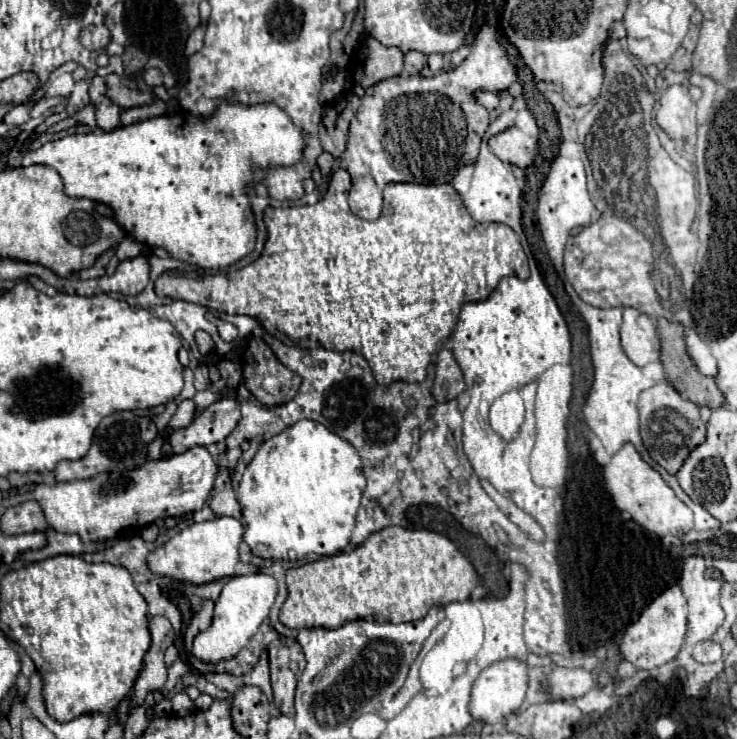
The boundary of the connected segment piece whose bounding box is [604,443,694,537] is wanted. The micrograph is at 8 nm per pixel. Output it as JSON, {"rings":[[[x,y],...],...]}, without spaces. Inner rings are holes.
{"rings":[[[624,443],[620,451],[612,457],[612,461],[604,469],[604,481],[606,489],[614,499],[614,505],[620,511],[626,511],[632,515],[632,519],[642,525],[644,529],[666,537],[666,535],[684,535],[688,533],[694,523],[692,523],[692,511],[690,507],[676,497],[676,493],[668,487],[668,483],[662,479],[658,471],[654,471],[636,451],[632,443]]]}

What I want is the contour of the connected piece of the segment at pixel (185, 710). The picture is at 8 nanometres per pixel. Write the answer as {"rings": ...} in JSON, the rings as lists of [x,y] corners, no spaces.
{"rings":[[[182,691],[182,693],[176,693],[176,695],[172,695],[172,711],[176,713],[176,715],[180,715],[180,717],[184,717],[184,715],[190,715],[194,709],[196,709],[196,705],[194,705],[194,701]]]}

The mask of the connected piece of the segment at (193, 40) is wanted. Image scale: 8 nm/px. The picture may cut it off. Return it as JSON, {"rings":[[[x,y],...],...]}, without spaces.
{"rings":[[[198,25],[198,27],[190,33],[190,37],[188,37],[188,41],[186,41],[186,49],[184,49],[186,55],[192,55],[192,53],[196,53],[196,51],[202,49],[202,45],[204,45],[204,33],[206,33],[206,27],[204,27],[204,25]]]}

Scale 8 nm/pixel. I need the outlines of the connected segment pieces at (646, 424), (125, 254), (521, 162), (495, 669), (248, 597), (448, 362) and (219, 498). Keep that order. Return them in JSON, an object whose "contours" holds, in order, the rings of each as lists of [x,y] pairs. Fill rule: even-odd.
{"contours":[[[[664,379],[640,393],[640,433],[652,459],[668,473],[678,473],[688,453],[706,439],[706,425],[700,419],[698,405],[682,399],[680,393]]],[[[124,237],[120,241],[120,245],[116,247],[116,253],[112,257],[112,263],[108,265],[108,273],[112,273],[112,269],[118,265],[118,261],[124,261],[124,259],[132,259],[138,255],[138,247],[144,247],[140,241],[136,241],[134,237]]],[[[516,127],[506,129],[496,137],[490,137],[488,145],[490,145],[490,151],[500,161],[516,165],[520,169],[530,167],[536,159],[536,143]]],[[[504,659],[498,661],[490,667],[486,667],[474,687],[472,687],[472,697],[470,697],[470,713],[474,719],[482,721],[482,723],[498,723],[504,717],[508,717],[510,713],[518,711],[524,697],[528,691],[528,665],[526,661],[520,659]]],[[[254,573],[254,575],[240,575],[240,577],[230,577],[216,601],[214,607],[214,619],[212,625],[206,633],[200,633],[194,639],[192,653],[206,661],[206,663],[216,663],[228,657],[234,657],[240,649],[246,647],[248,639],[258,631],[262,621],[268,617],[270,607],[274,605],[274,599],[278,595],[278,583],[274,577],[264,575],[264,573]]],[[[442,349],[436,357],[436,377],[432,383],[432,397],[438,403],[446,403],[456,399],[464,389],[466,389],[464,377],[452,351]]],[[[226,469],[218,471],[210,509],[216,513],[216,517],[234,517],[234,519],[242,517],[242,509],[240,509],[240,503],[236,501],[236,495],[230,483],[230,473]]]]}

